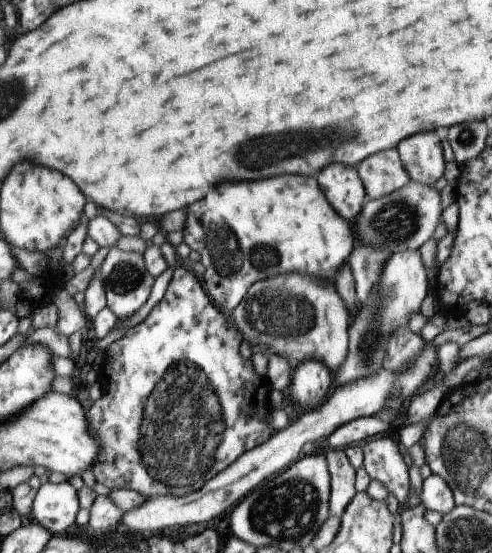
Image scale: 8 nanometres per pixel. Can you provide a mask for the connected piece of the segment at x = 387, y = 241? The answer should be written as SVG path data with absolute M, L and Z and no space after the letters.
M411 180L396 192L379 199L367 199L359 213L359 221L353 225L354 238L360 244L396 254L406 250L418 250L430 240L442 219L442 198L434 186L422 186Z

